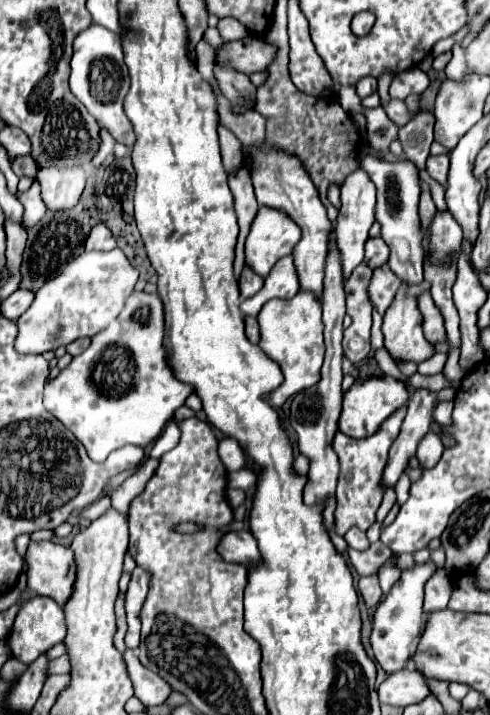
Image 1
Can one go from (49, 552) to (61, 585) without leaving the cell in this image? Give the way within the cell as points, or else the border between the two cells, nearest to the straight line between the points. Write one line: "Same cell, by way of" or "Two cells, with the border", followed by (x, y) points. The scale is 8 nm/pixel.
Same cell, by way of (61, 569)

